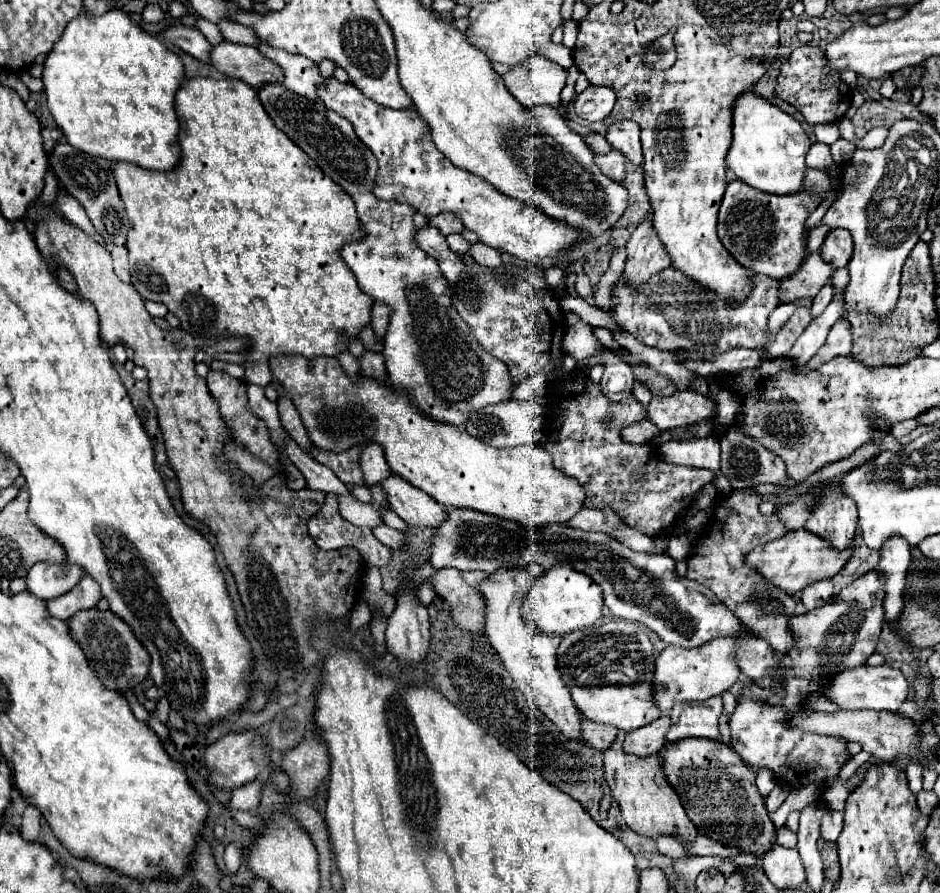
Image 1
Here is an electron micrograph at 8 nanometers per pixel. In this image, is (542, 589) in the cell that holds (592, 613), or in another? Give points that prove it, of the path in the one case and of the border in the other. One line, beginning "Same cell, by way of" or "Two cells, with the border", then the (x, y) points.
Same cell, by way of (574, 604), (547, 593)

